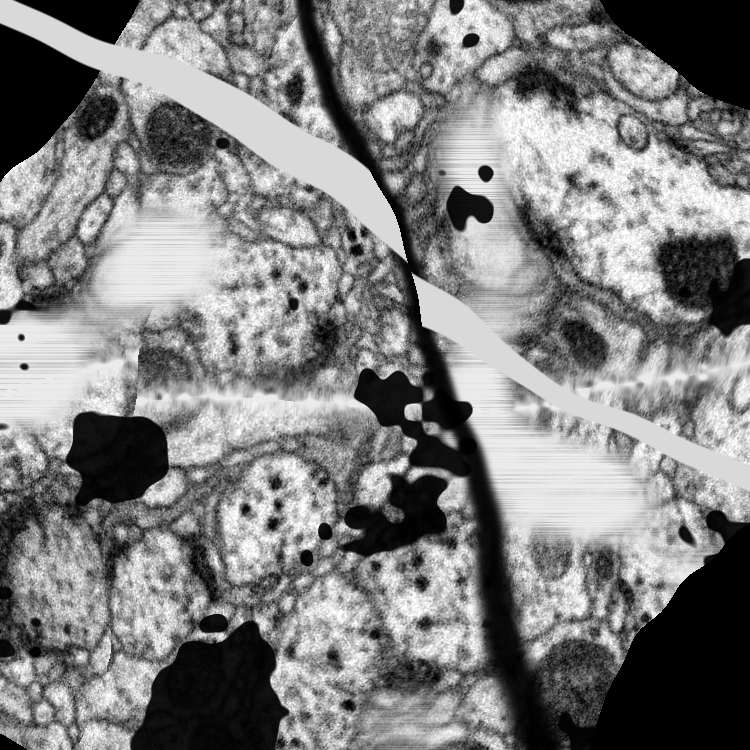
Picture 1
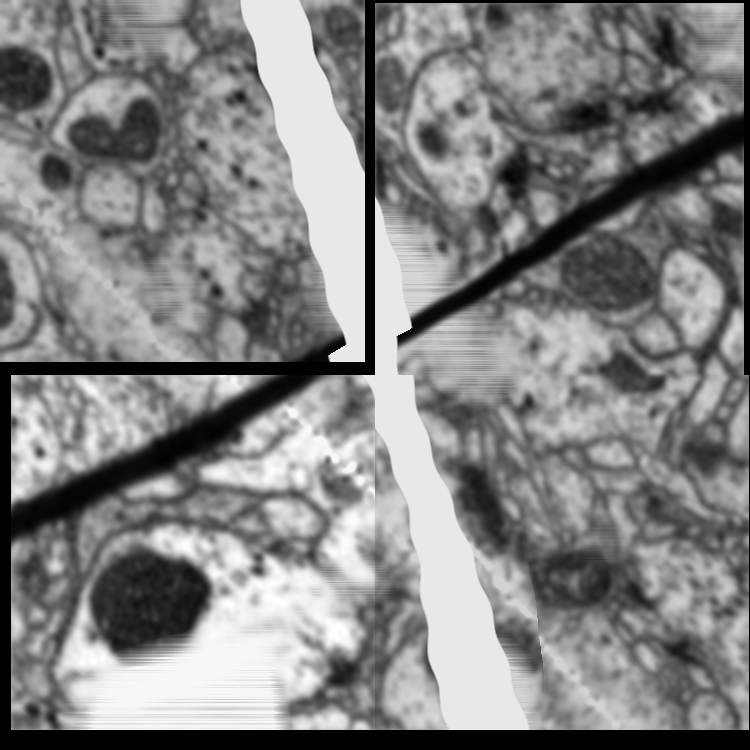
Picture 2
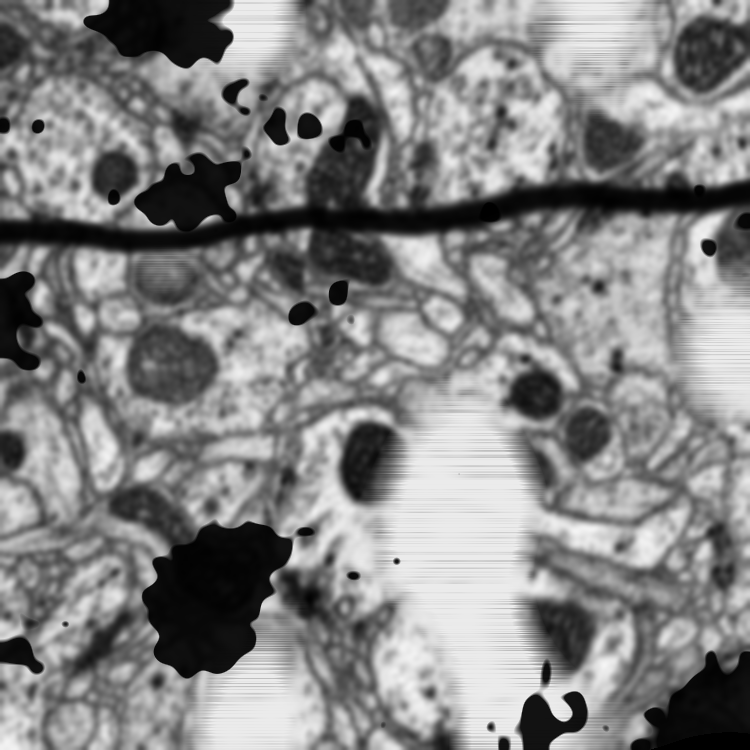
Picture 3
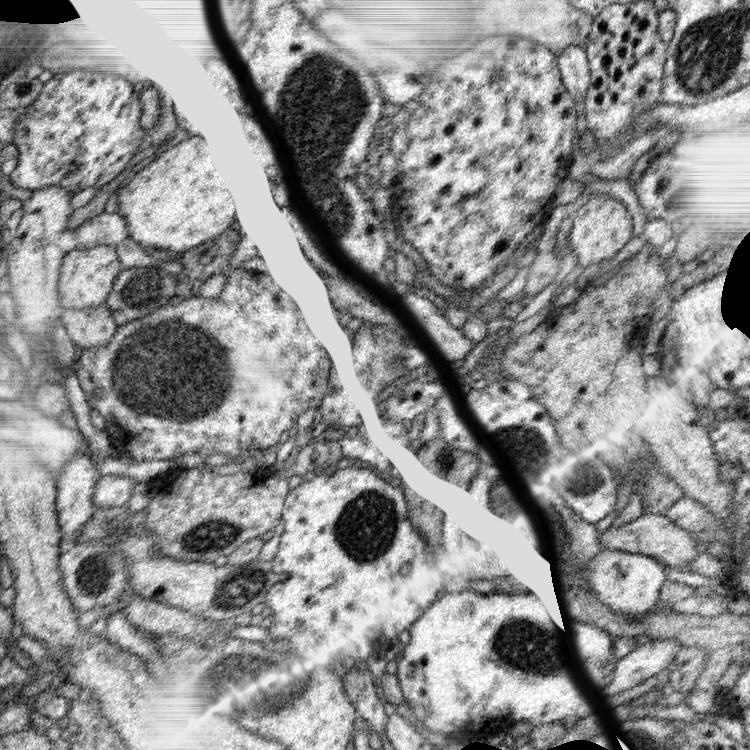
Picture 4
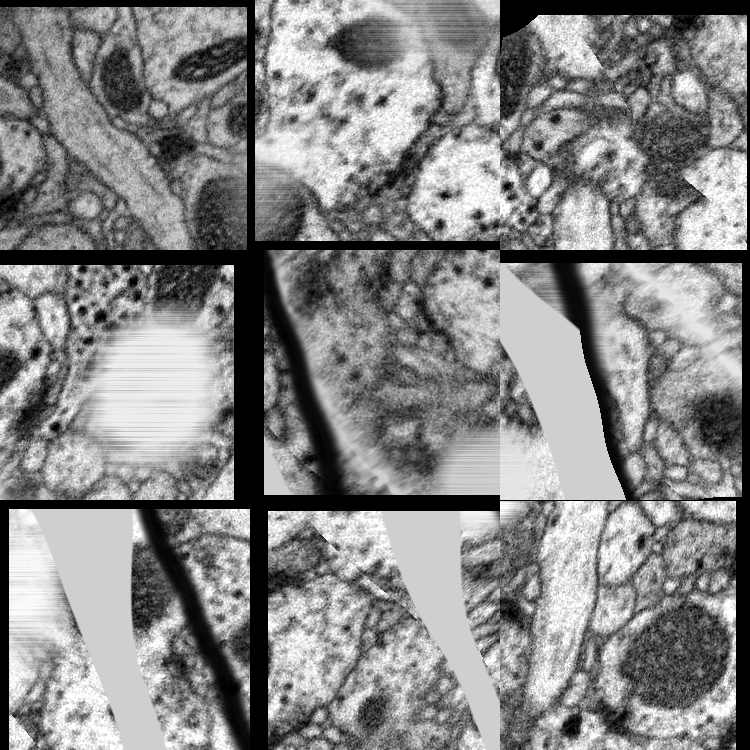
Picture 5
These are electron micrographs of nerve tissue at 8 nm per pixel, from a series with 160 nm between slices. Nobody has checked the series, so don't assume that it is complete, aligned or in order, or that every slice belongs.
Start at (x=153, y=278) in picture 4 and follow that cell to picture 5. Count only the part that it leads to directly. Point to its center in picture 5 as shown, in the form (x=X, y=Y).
(x=649, y=580)

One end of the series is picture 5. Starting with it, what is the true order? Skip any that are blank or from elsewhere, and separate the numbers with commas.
5, 4, 3, 2, 1

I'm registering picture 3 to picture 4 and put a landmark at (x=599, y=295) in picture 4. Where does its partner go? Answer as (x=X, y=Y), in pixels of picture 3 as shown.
(x=623, y=225)

